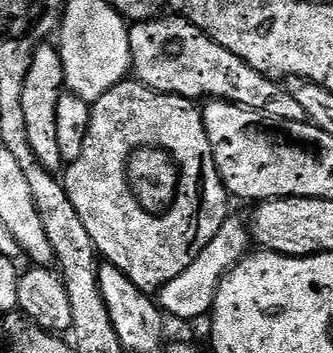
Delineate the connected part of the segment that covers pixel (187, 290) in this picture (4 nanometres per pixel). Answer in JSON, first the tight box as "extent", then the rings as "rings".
{"extent":[157,217,249,319],"rings":[[[229,217],[221,225],[217,237],[213,237],[213,241],[201,249],[197,261],[193,261],[193,265],[189,265],[181,277],[173,277],[173,281],[159,288],[157,302],[160,308],[170,318],[171,315],[175,319],[199,319],[202,315],[204,318],[215,304],[215,290],[219,288],[220,281],[248,254],[247,243],[249,247],[249,231],[244,220],[242,223],[235,217]]]}

